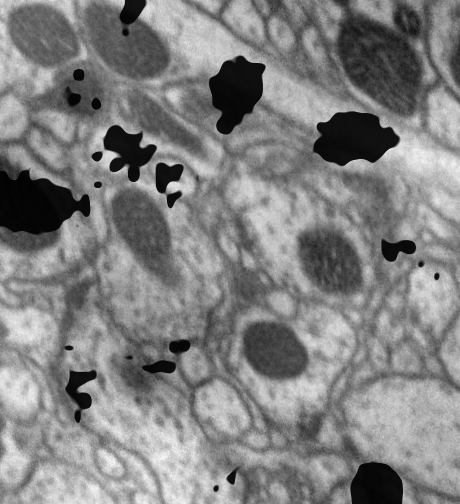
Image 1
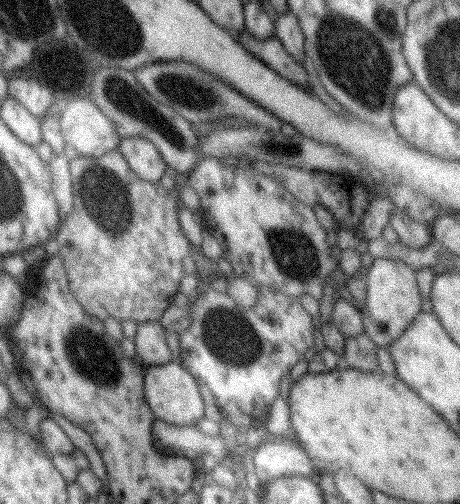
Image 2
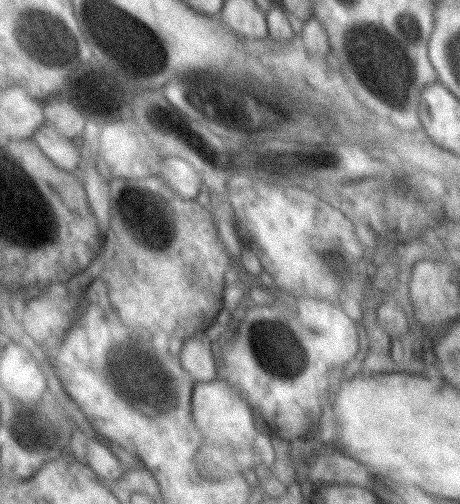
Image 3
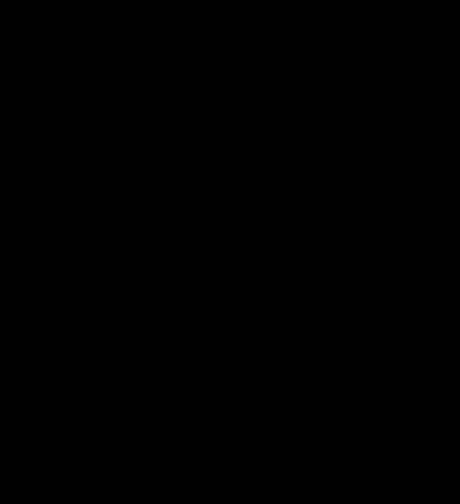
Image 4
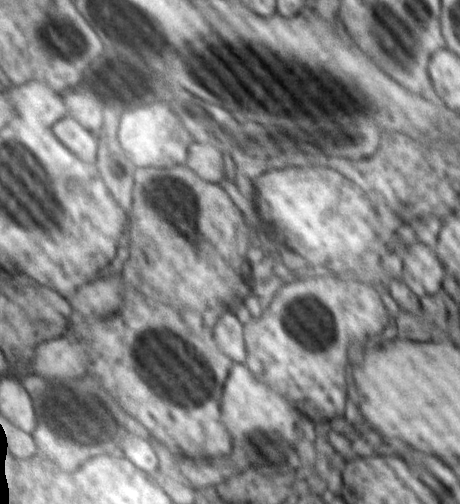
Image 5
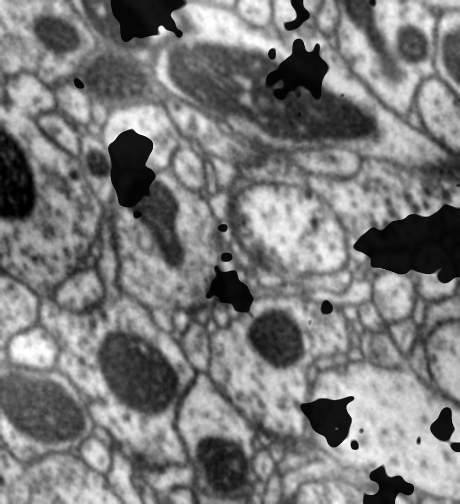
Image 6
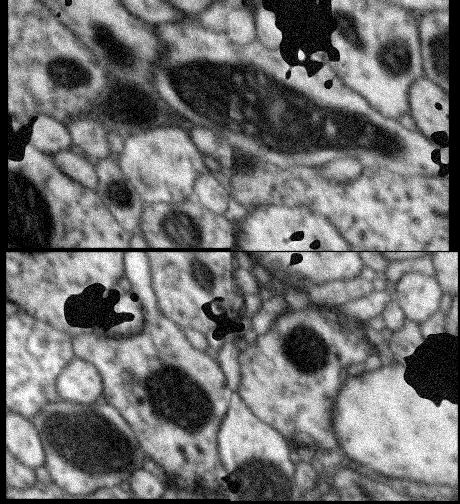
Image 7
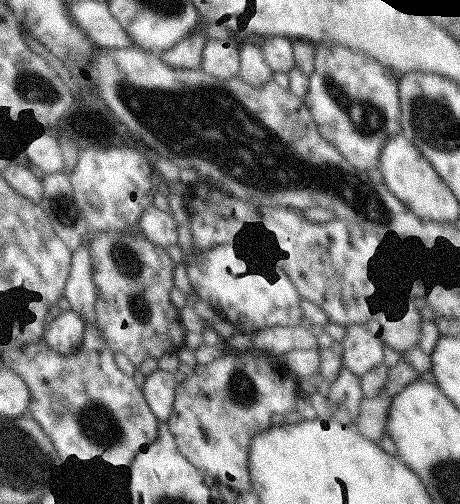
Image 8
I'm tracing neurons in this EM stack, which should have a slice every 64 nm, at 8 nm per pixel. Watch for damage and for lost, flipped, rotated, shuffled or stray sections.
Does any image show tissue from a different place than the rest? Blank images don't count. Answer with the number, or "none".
none

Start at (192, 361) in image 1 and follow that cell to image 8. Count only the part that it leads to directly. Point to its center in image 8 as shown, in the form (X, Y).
(160, 389)

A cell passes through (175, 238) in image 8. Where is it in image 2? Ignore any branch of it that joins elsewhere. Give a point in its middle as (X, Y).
(144, 157)

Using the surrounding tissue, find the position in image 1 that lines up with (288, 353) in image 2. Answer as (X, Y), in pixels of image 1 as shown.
(334, 362)

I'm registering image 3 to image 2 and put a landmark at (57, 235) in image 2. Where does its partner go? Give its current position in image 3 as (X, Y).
(95, 259)

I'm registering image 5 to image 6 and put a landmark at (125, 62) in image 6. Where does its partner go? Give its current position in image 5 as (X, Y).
(134, 61)

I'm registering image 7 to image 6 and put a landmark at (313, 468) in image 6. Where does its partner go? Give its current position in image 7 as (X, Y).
(354, 477)

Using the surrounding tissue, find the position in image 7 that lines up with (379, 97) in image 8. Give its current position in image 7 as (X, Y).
(398, 42)

